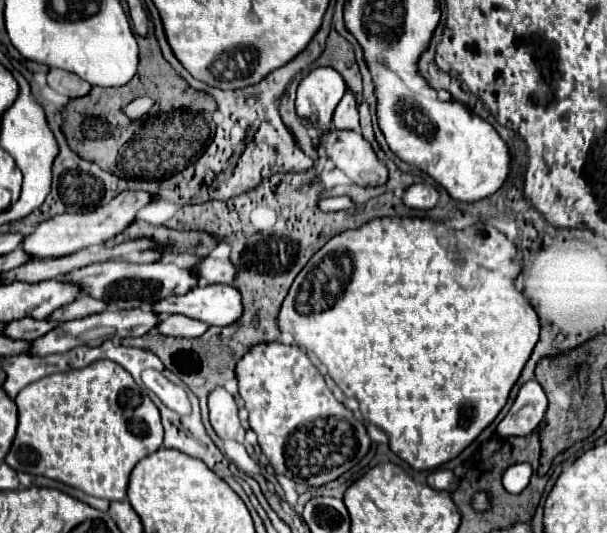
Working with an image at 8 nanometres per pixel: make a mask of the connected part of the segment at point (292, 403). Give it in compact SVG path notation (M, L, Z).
M281 342L257 344L243 356L243 360L239 360L235 372L239 380L239 394L245 400L245 408L249 410L249 426L257 434L259 446L267 460L273 464L275 474L283 474L297 484L321 486L345 474L369 452L371 442L365 426L355 420L351 410L335 400L323 376L301 348L285 346Z

